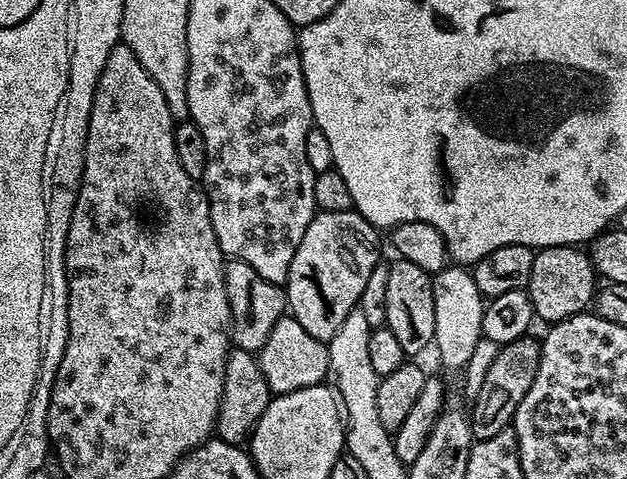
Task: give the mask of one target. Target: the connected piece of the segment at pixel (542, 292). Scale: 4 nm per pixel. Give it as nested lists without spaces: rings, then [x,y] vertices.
[[[543,246],[535,253],[532,260],[532,276],[528,293],[532,300],[535,319],[546,321],[546,324],[562,322],[566,318],[571,318],[583,313],[593,303],[596,293],[596,271],[590,262],[590,255],[585,249],[578,246]]]

